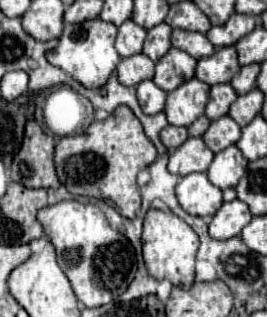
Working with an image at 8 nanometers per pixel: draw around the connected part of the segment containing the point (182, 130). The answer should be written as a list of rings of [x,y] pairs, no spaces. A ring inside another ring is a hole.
[[[167,125],[167,127],[161,131],[161,143],[163,143],[167,149],[179,147],[187,137],[189,137],[189,135],[187,135],[187,127]]]

